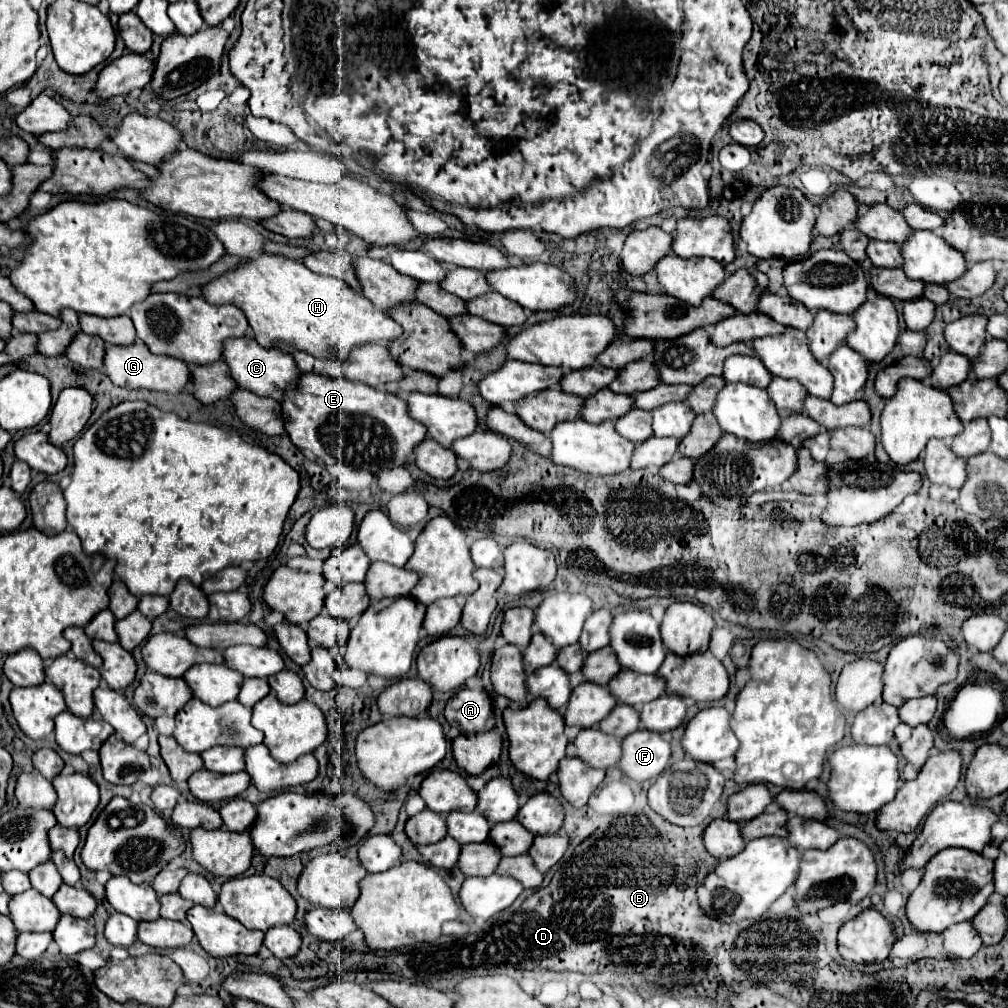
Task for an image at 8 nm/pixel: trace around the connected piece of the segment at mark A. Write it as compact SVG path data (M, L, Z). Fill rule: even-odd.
M459 689L447 701L445 717L461 733L481 733L495 727L493 705L485 689Z

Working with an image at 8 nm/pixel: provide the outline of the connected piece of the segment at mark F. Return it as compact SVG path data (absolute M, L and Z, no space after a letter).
M641 729L623 739L623 757L619 769L633 781L655 779L665 771L671 759L671 743L659 733Z

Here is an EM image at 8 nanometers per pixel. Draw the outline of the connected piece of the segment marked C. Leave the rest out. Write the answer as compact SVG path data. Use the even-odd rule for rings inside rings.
M253 337L229 339L223 345L223 361L229 365L231 377L239 387L249 389L261 397L271 397L273 393L283 391L285 387L289 387L299 377L299 369L297 369L291 355L287 355L275 347L271 347L271 349L261 347Z

